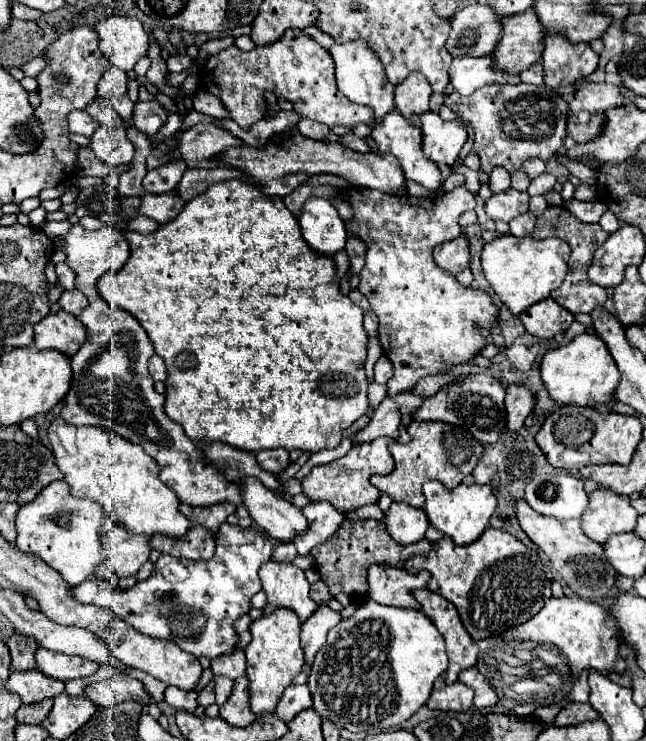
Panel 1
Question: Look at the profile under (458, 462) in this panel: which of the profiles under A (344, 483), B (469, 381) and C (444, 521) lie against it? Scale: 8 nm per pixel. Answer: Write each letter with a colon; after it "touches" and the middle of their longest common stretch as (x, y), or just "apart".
A: touches (383, 474)
B: touches (455, 425)
C: touches (437, 481)

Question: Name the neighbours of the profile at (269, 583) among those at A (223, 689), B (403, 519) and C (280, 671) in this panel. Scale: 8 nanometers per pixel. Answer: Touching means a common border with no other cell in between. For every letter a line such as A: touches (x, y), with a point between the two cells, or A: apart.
A: apart
B: apart
C: touches (289, 609)

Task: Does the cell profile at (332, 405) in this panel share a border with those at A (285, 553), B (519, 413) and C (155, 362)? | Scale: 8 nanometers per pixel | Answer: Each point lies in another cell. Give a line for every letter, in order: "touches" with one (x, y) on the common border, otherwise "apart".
A: apart
B: apart
C: touches (164, 364)

